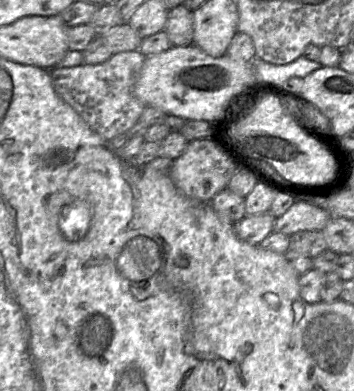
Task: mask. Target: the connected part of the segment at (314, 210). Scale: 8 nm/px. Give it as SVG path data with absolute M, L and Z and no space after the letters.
M296 200L283 215L275 219L274 232L290 236L298 231L322 231L331 217L331 214L320 206Z

